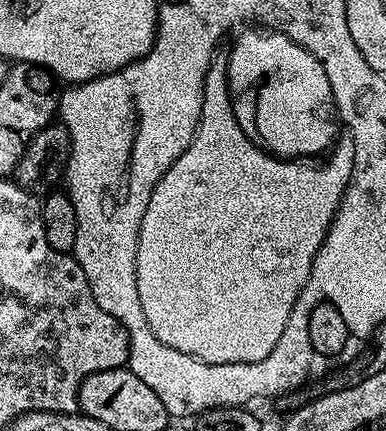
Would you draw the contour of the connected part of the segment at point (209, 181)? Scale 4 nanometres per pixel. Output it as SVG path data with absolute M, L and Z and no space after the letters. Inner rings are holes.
M219 49L212 59L212 67L208 69L208 77L204 79L204 101L200 111L200 121L196 127L194 138L190 146L166 170L166 174L154 186L154 194L150 198L150 206L146 206L146 214L142 218L140 237L138 238L138 254L136 255L136 281L138 282L138 298L142 298L142 314L146 314L146 322L150 322L150 330L166 346L174 346L174 350L182 350L182 354L190 354L194 359L207 364L249 364L250 362L262 362L270 350L274 350L274 342L282 338L282 330L286 330L286 322L290 318L290 310L294 306L299 288L304 291L302 284L312 252L315 252L316 244L320 242L321 233L328 223L332 208L336 205L336 182L349 180L353 172L354 142L347 132L341 133L329 156L326 164L317 168L315 161L302 163L264 151L255 145L255 142L242 132L238 126L238 120L234 118L234 106L227 94L227 74L231 65L231 55Z

